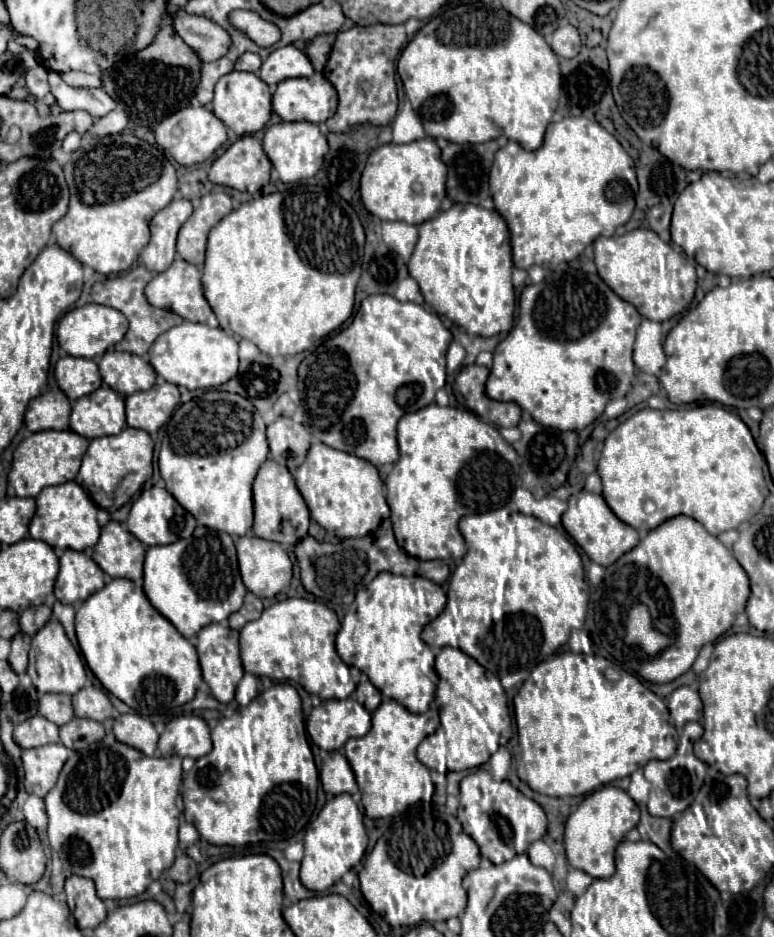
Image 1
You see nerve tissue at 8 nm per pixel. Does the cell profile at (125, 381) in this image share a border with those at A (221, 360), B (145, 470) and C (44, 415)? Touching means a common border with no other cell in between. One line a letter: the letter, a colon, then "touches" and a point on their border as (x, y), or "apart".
A: touches (152, 367)
B: apart
C: apart

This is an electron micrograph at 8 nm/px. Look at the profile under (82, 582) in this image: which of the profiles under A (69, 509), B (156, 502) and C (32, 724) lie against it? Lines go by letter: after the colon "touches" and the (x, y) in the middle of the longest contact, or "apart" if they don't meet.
A: touches (74, 549)
B: apart
C: apart

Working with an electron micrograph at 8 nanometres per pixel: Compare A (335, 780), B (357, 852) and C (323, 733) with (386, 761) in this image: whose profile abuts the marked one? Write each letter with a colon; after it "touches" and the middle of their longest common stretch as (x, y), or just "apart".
A: touches (352, 770)
B: touches (360, 808)
C: touches (360, 736)

